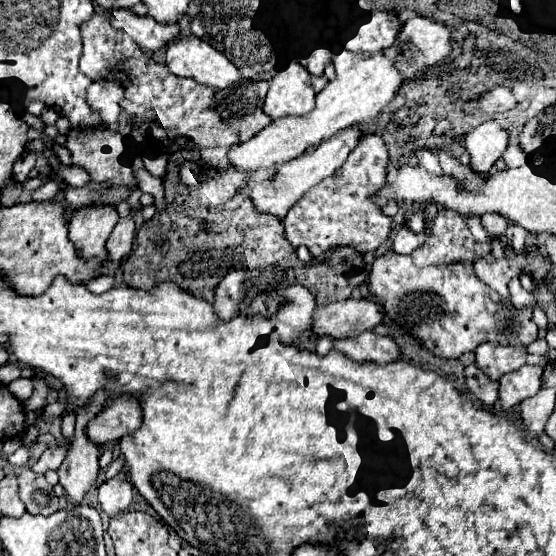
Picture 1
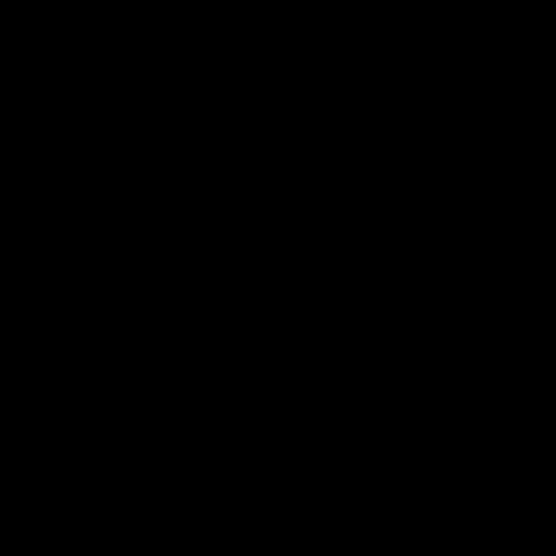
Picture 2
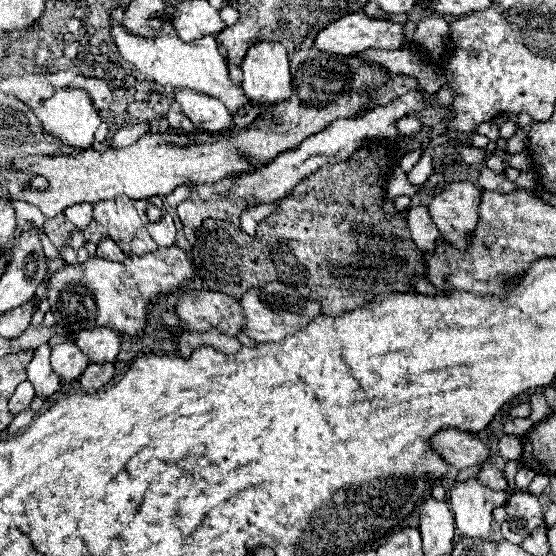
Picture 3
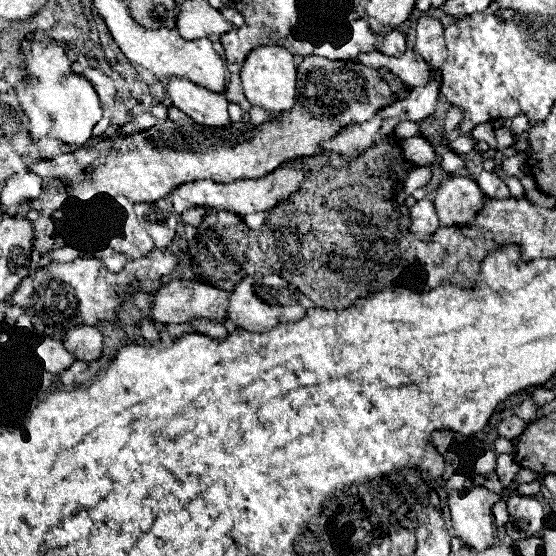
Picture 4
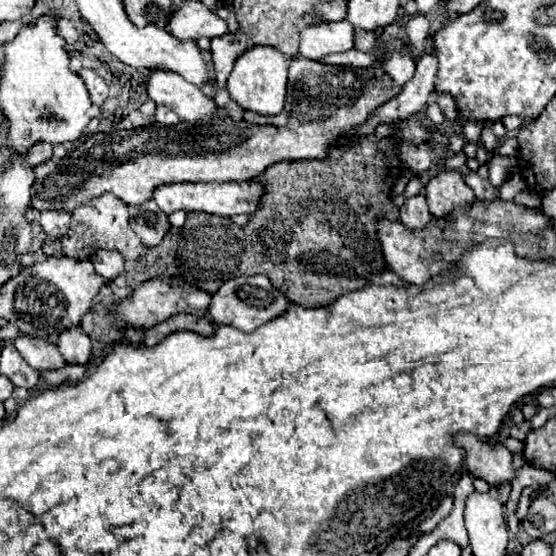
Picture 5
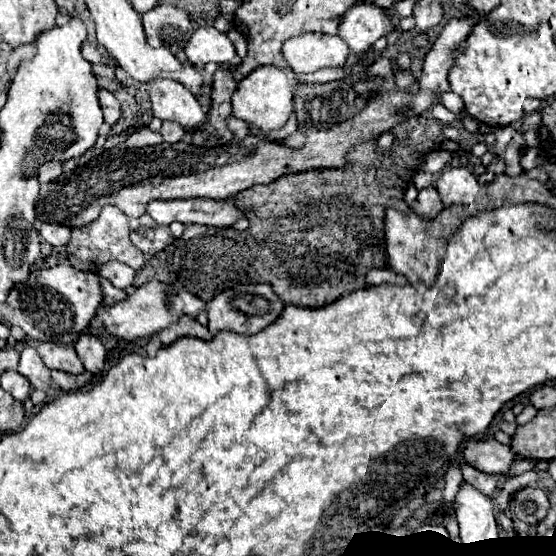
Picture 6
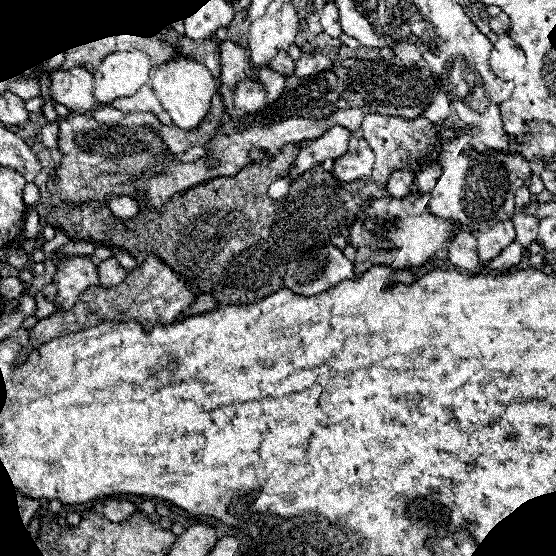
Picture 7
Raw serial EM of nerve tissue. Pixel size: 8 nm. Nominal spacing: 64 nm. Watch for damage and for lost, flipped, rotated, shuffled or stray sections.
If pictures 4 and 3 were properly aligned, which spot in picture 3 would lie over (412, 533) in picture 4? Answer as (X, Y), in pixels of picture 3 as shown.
(418, 534)

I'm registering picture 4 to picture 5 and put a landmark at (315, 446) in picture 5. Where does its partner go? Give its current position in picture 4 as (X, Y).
(304, 448)

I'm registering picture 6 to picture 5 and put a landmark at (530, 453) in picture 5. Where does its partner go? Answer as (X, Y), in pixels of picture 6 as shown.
(520, 444)

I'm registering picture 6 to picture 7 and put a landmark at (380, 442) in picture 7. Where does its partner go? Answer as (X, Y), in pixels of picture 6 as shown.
(256, 486)

